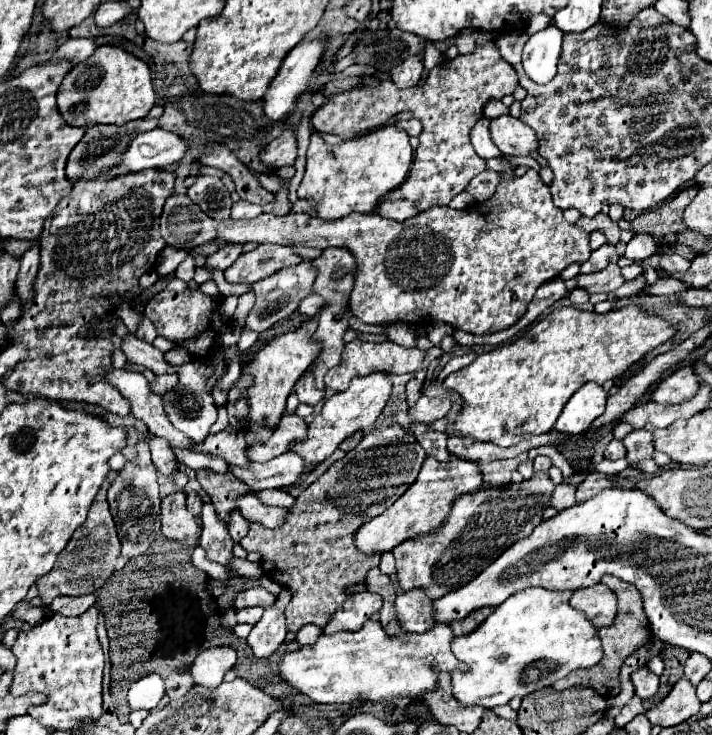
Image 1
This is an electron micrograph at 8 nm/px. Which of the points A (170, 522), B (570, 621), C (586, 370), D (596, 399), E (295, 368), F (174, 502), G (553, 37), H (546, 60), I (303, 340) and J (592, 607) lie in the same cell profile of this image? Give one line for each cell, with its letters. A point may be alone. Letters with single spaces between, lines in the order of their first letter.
A F
B
C
D
E I
G H
J

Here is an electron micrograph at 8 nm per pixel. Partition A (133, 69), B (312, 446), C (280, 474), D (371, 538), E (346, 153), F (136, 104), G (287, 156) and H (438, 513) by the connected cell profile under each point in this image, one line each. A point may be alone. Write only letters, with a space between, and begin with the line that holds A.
A F
B
C
D H
E
G

